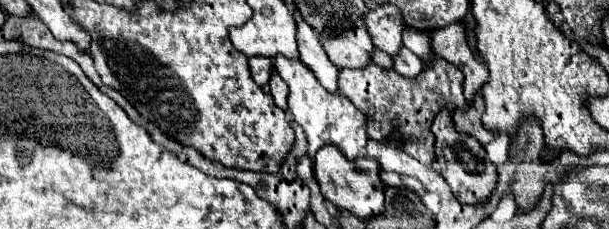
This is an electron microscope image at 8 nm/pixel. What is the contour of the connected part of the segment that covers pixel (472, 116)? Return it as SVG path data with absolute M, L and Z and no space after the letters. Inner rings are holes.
M476 93L474 99L472 99L472 107L468 107L466 111L460 111L460 109L454 111L454 121L458 123L456 127L458 127L460 131L478 137L478 141L480 141L482 145L486 145L488 141L492 141L494 133L492 133L492 131L486 131L486 129L482 127L482 121L480 121L482 113L484 113L484 99L482 99L480 93Z

